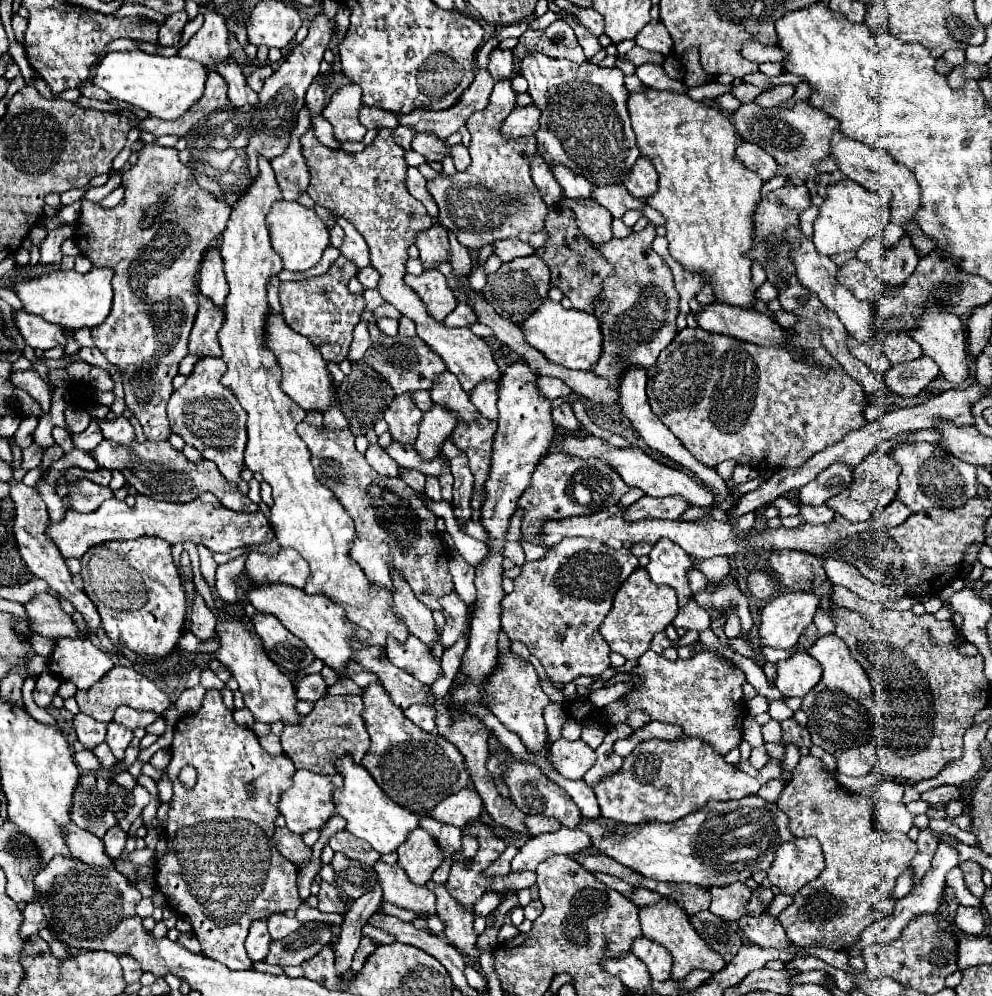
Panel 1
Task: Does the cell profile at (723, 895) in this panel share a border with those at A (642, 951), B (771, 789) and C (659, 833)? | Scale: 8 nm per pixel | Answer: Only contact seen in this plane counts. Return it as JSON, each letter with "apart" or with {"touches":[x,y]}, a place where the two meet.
{"A":"apart","B":"apart","C":{"touches":[726,885]}}

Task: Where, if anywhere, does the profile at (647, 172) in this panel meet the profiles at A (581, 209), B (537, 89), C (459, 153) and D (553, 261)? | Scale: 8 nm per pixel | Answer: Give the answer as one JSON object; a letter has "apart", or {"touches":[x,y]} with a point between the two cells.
{"A":"apart","B":{"touches":[630,170]},"C":"apart","D":"apart"}

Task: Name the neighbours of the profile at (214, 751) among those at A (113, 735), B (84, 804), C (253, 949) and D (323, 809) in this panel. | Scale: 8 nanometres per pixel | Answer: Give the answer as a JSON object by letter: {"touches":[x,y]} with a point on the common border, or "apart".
{"A":"apart","B":"apart","C":{"touches":[246,937]},"D":{"touches":[284,791]}}

